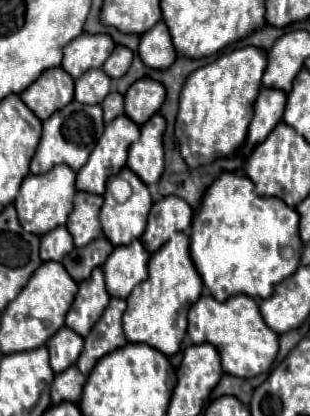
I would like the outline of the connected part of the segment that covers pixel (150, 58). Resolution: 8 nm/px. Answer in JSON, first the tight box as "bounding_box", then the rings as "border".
{"bounding_box":[140,21,176,69],"border":[[[164,21],[156,23],[150,31],[140,37],[140,59],[150,69],[168,69],[176,59],[176,49],[172,45],[168,27]]]}

